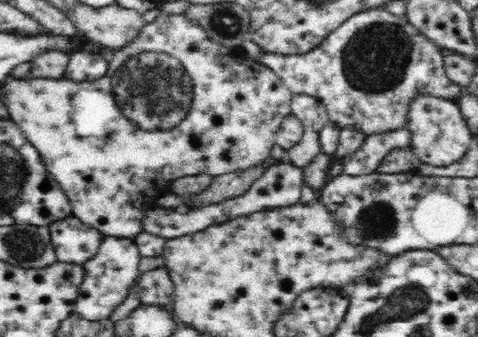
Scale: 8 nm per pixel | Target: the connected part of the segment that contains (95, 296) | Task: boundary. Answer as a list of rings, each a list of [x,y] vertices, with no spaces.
[[[103,236],[96,255],[81,265],[84,278],[78,286],[73,311],[88,321],[109,319],[109,315],[128,297],[130,289],[136,287],[140,261],[142,255],[134,237]]]

